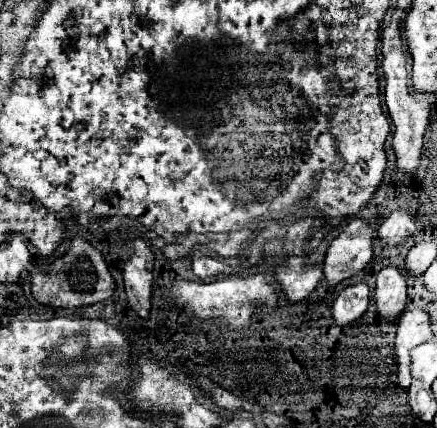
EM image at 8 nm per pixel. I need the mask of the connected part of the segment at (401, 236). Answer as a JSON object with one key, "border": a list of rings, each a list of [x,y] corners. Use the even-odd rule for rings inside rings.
{"border":[[[395,209],[379,227],[379,237],[391,245],[403,243],[413,233],[415,233],[415,219],[405,209]]]}

